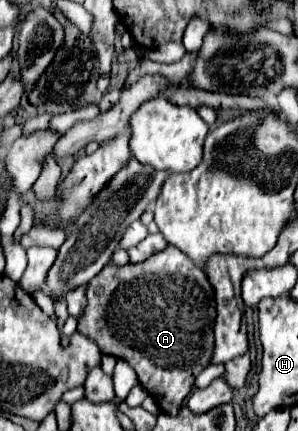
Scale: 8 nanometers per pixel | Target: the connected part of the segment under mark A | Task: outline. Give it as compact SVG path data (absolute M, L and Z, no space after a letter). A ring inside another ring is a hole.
M168 246L164 250L170 252L156 252L140 264L116 266L110 262L100 276L94 276L86 288L88 306L78 320L78 332L94 340L102 354L126 360L136 370L142 388L156 398L160 410L176 414L194 386L194 378L208 366L208 358L212 356L216 302L204 270L180 248ZM160 276L174 278L172 286L162 286ZM178 280L182 280L182 284ZM170 300L176 300L174 304L190 302L190 314L200 310L200 326L190 320L190 314L182 318L180 304L172 306Z

